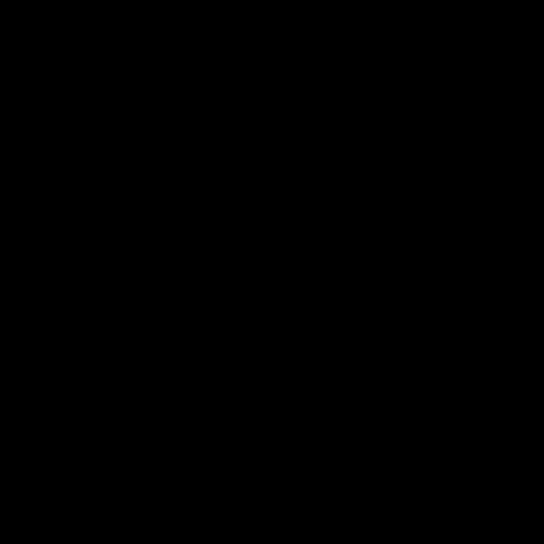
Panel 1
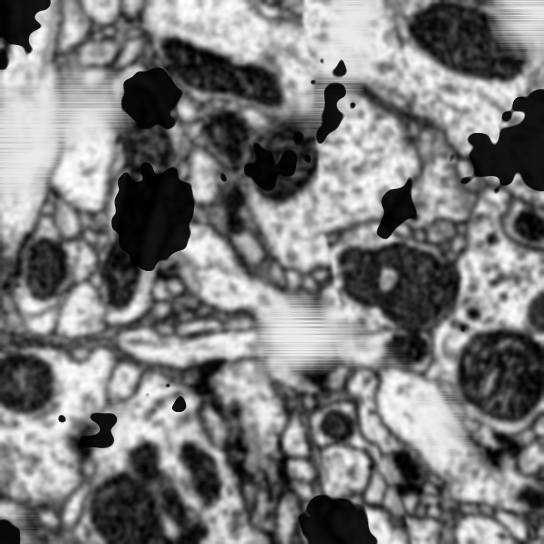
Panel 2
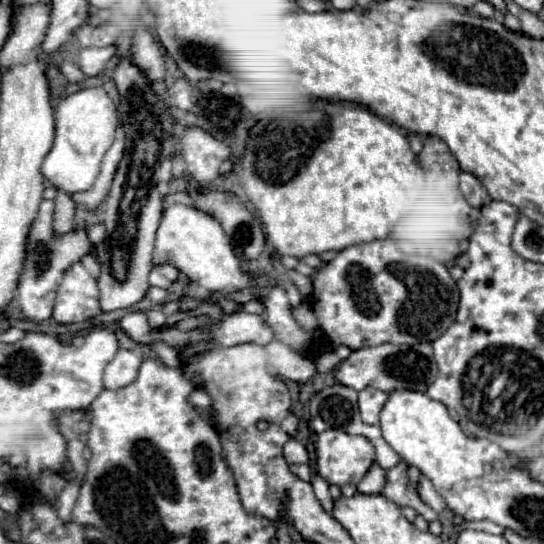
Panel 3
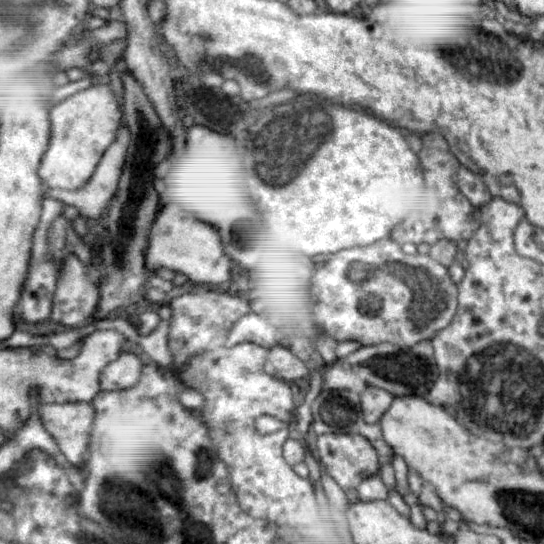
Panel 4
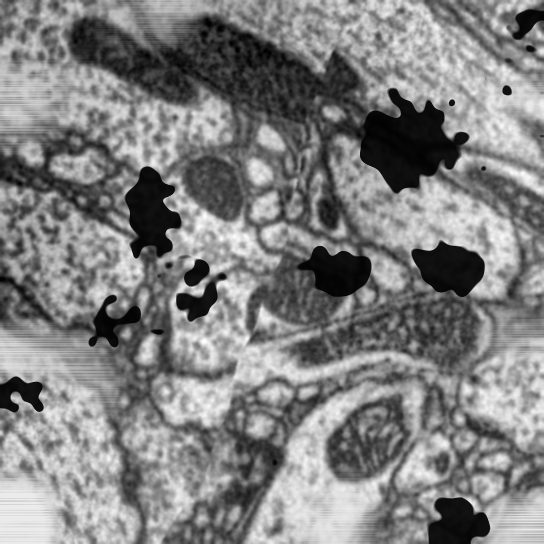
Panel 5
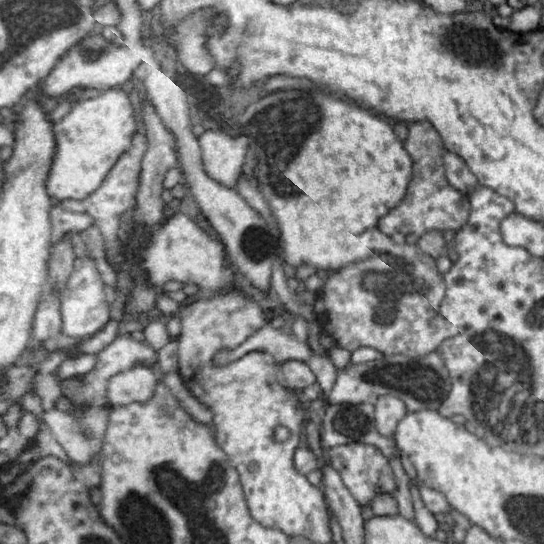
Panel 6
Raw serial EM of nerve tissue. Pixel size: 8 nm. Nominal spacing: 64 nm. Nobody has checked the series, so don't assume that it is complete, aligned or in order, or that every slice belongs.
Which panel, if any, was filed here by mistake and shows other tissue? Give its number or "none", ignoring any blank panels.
5

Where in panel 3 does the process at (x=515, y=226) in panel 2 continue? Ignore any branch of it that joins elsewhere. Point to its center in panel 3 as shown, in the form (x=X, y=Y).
(x=537, y=243)

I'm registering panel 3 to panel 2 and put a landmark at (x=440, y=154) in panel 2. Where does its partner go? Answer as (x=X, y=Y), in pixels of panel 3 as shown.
(x=443, y=170)

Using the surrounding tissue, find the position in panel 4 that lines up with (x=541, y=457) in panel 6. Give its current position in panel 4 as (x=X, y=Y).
(x=529, y=447)

